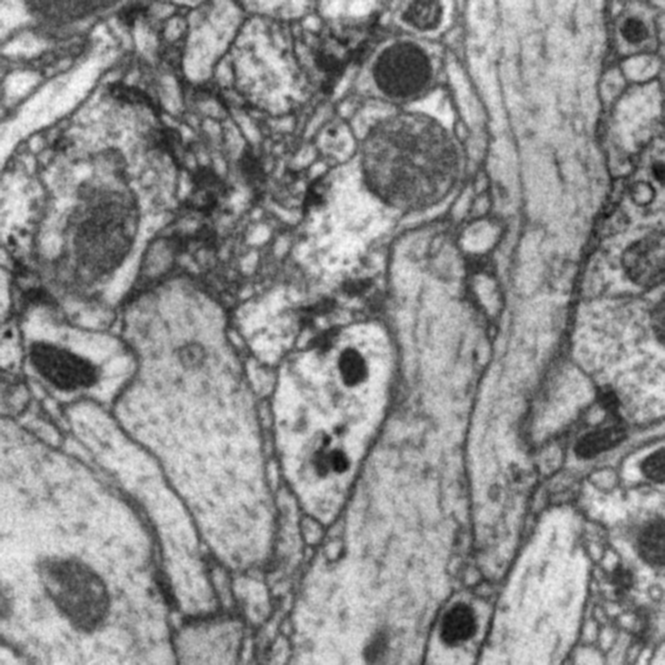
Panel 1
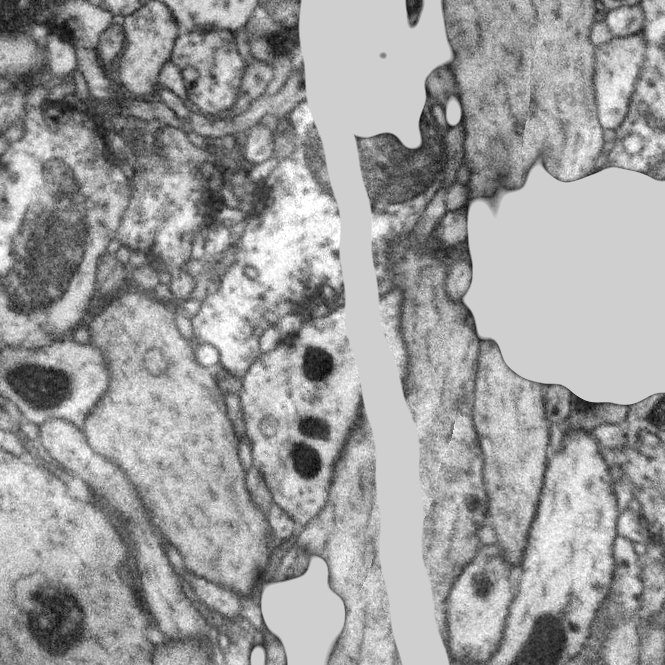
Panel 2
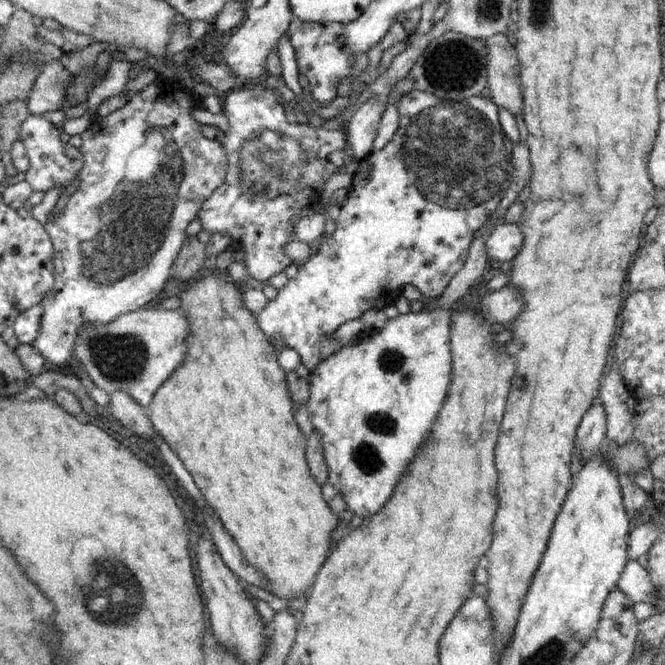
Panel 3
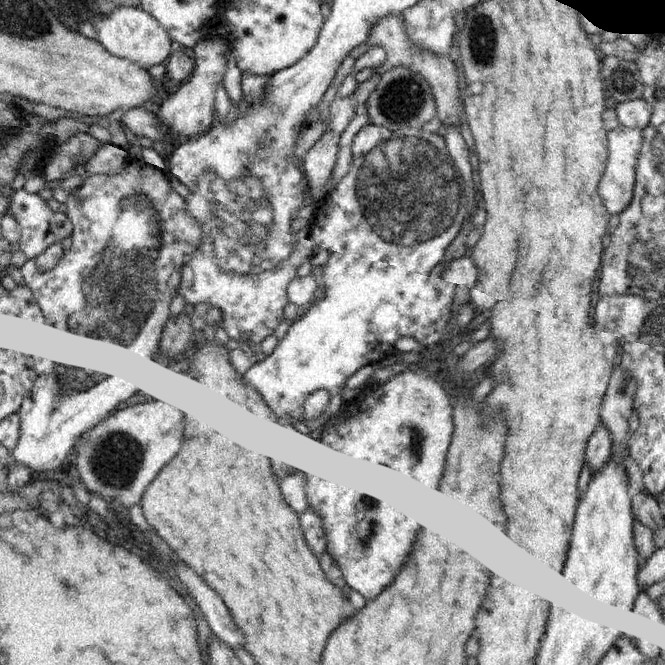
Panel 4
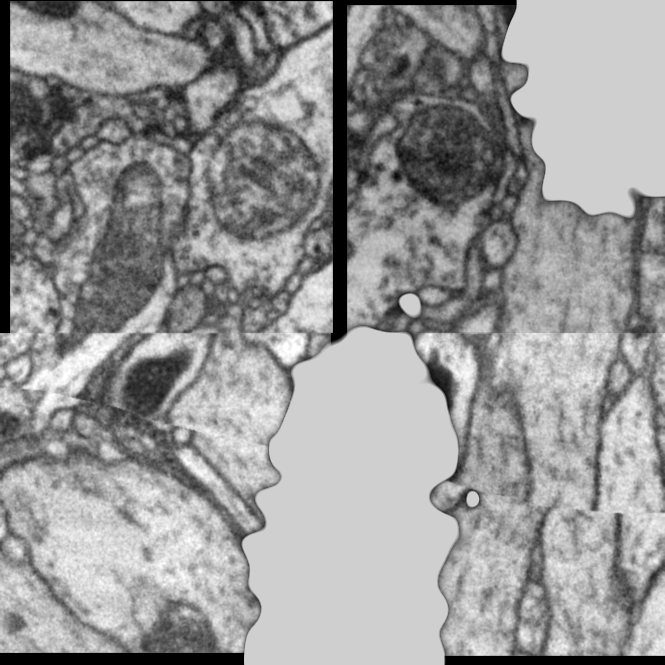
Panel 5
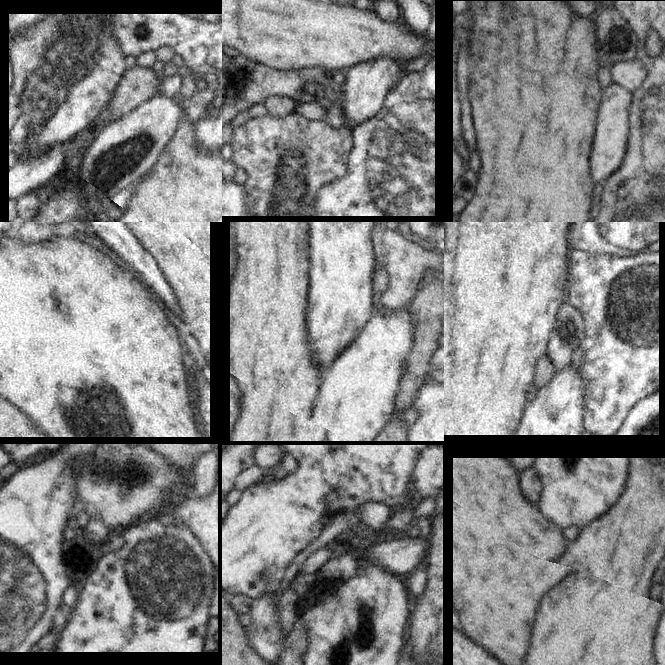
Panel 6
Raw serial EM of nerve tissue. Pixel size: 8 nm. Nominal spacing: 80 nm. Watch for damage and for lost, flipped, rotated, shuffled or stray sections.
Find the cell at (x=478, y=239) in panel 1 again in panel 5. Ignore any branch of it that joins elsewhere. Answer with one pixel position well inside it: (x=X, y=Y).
(x=497, y=242)

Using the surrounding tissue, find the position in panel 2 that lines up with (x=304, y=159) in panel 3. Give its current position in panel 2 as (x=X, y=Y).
(x=204, y=174)

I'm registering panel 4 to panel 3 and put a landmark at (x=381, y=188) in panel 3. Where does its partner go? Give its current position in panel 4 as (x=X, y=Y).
(x=337, y=235)

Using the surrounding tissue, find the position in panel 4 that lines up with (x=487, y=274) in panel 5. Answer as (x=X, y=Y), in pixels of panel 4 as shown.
(x=469, y=321)

